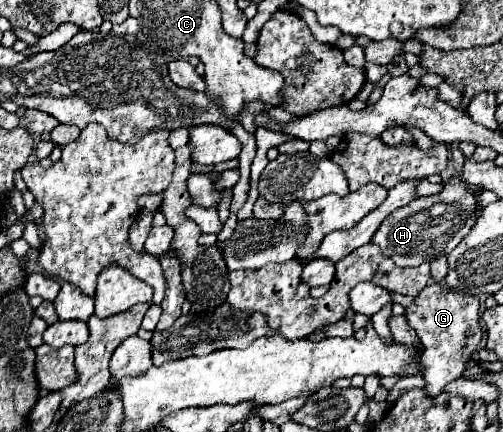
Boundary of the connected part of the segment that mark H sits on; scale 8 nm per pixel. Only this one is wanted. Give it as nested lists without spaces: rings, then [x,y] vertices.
[[[450,178],[444,182],[444,188],[438,194],[416,198],[408,206],[394,210],[382,222],[372,242],[380,244],[382,254],[392,258],[392,262],[398,266],[420,266],[422,262],[432,262],[450,254],[476,224],[476,212],[478,192],[466,186],[460,178]]]

